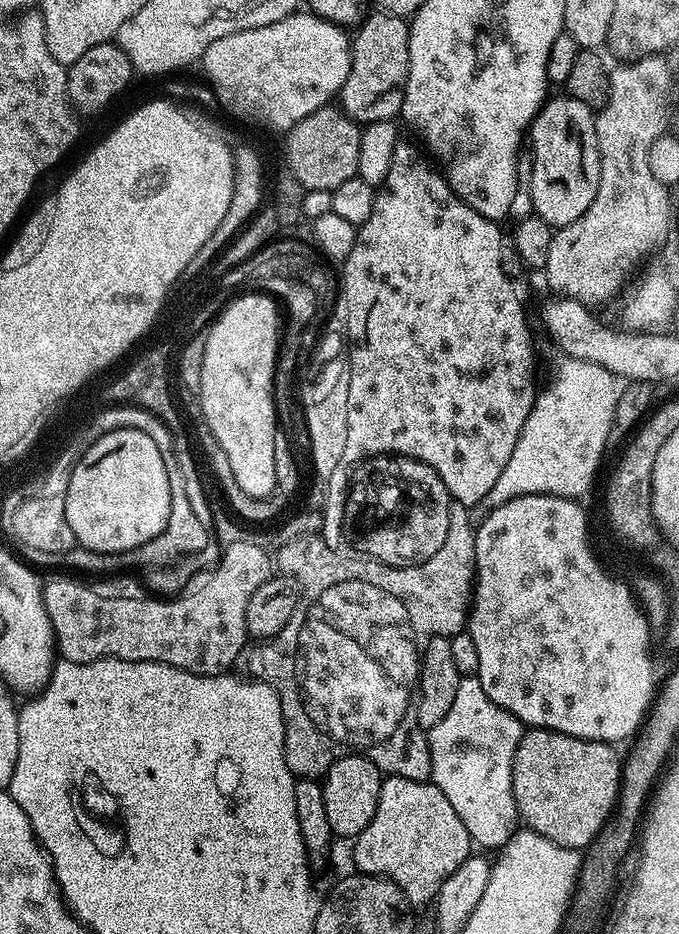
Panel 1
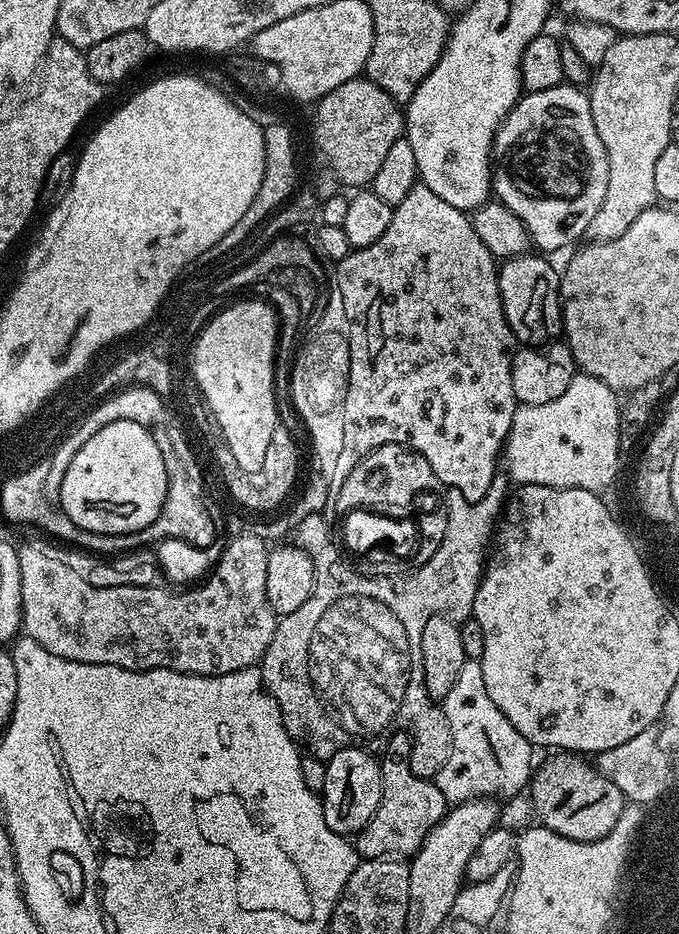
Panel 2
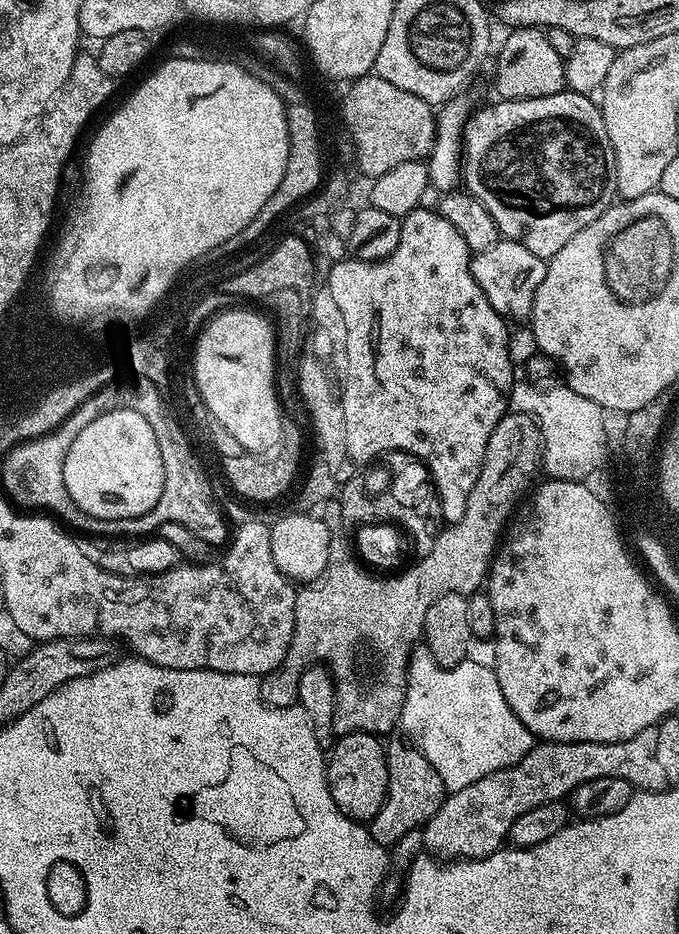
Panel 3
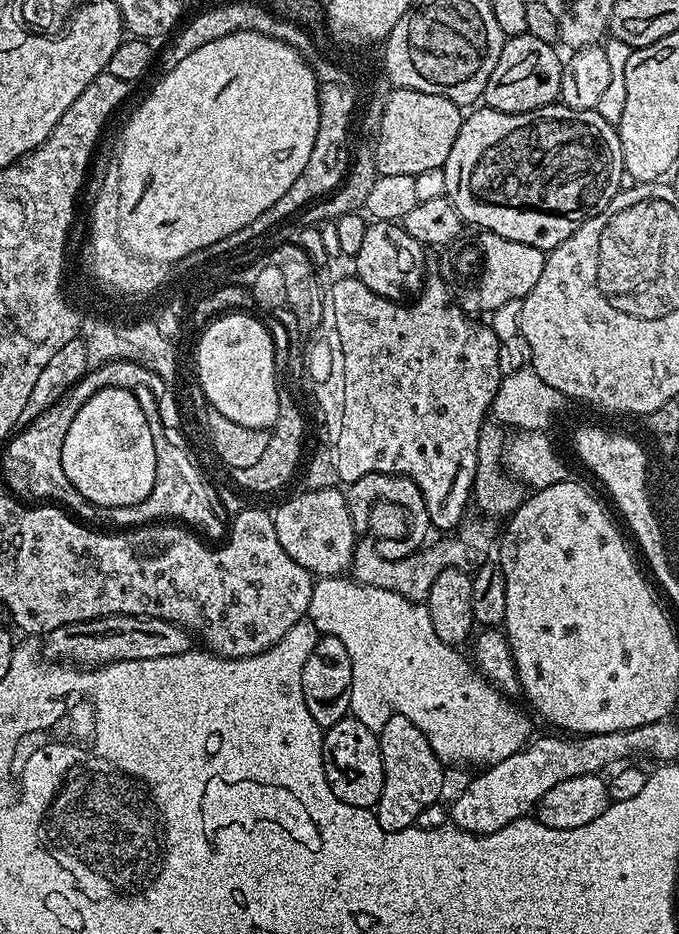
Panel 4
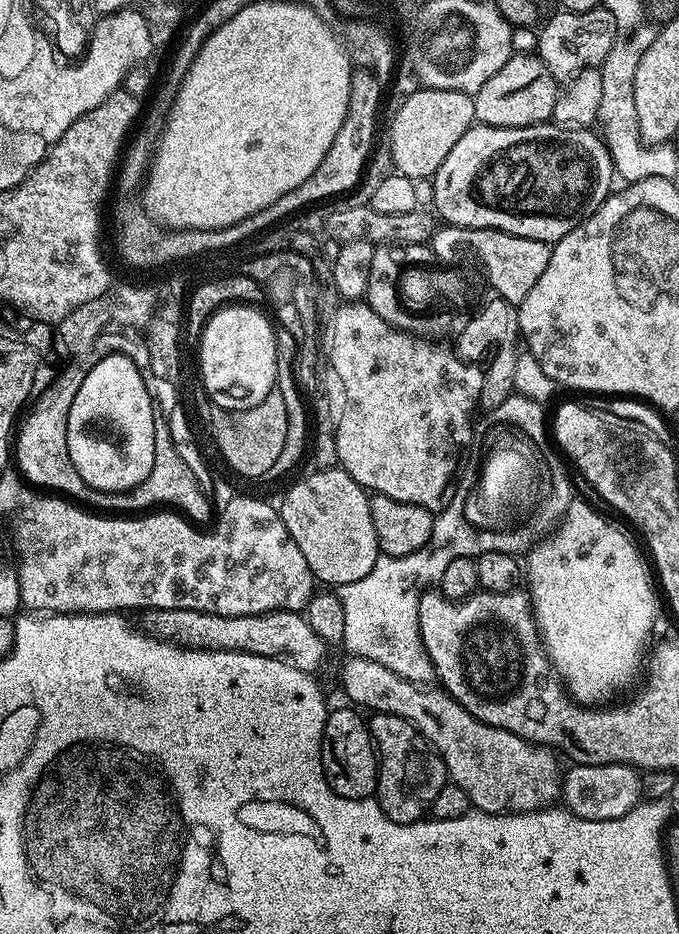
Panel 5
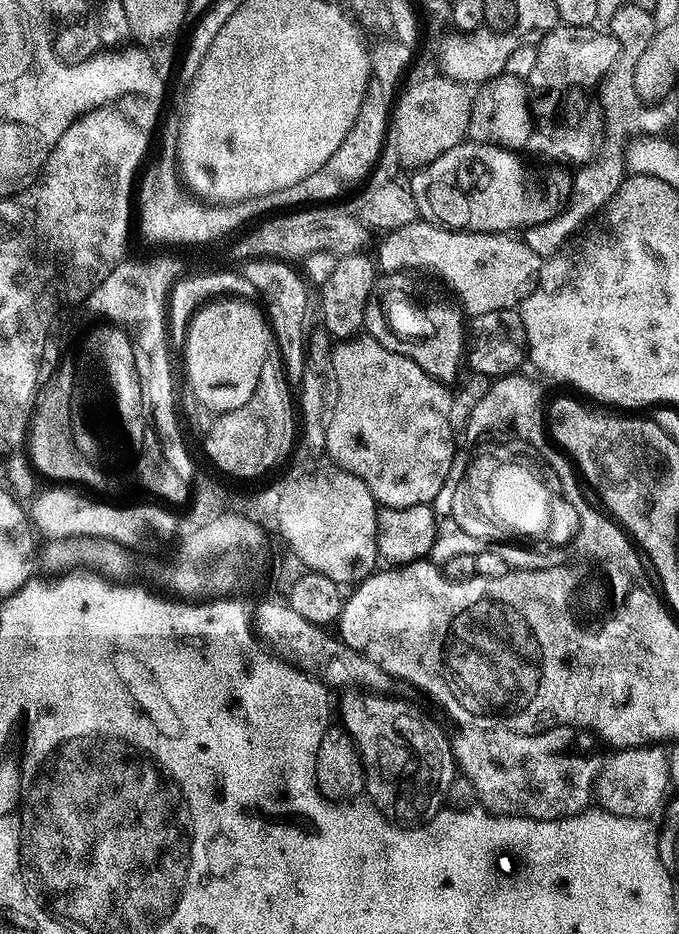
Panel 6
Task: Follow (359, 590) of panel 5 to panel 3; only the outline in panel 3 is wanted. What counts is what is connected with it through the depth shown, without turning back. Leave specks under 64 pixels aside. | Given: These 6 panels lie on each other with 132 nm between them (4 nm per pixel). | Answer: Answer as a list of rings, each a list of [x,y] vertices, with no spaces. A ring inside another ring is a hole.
[[[426,646],[412,649],[412,658],[408,661],[406,698],[398,724],[400,728],[404,727],[403,735],[420,749],[430,766],[438,770],[438,778],[442,778],[448,792],[457,792],[462,790],[462,786],[470,786],[470,782],[478,782],[478,778],[486,778],[486,774],[514,766],[534,743],[532,732],[526,730],[518,714],[510,710],[510,702],[506,702],[502,695],[502,686],[498,686],[496,673],[489,665],[487,668],[475,658],[469,658],[452,668],[441,668]]]

